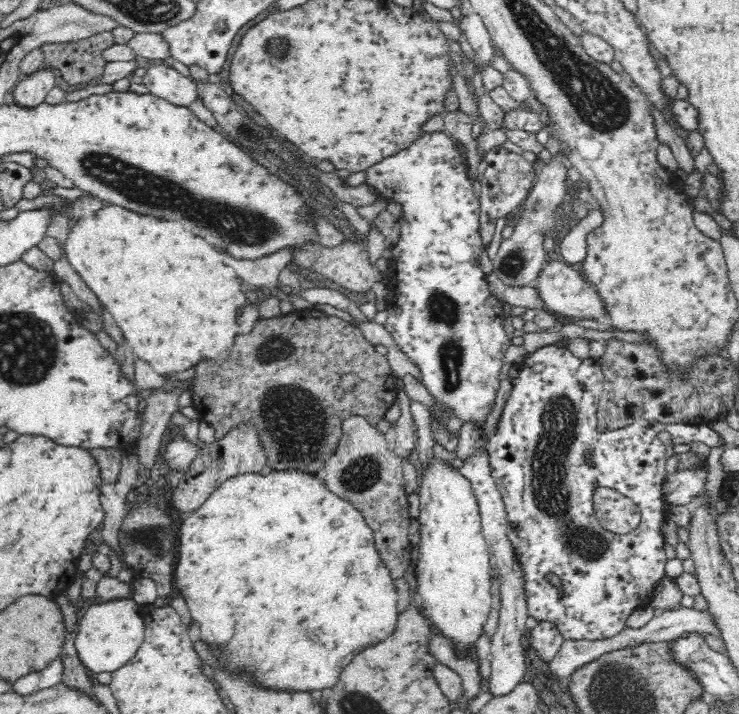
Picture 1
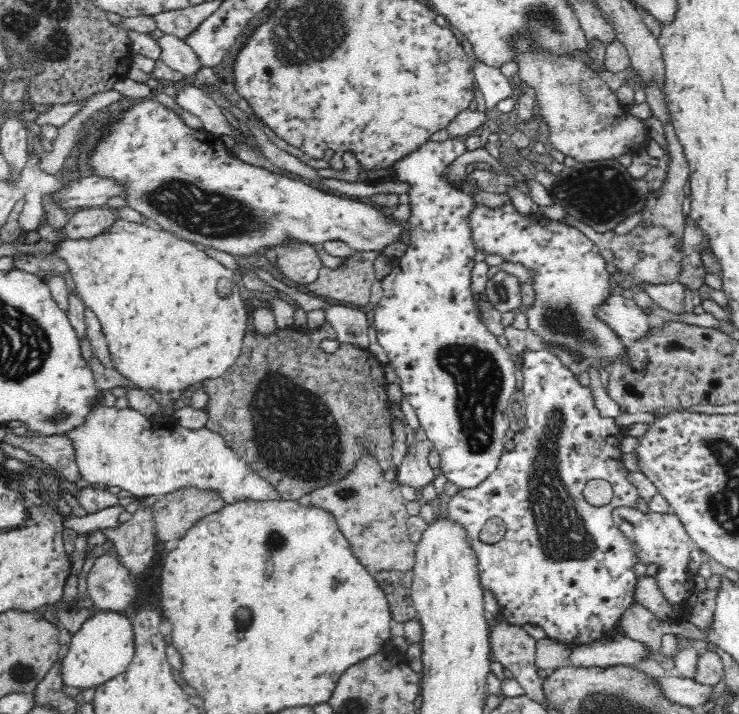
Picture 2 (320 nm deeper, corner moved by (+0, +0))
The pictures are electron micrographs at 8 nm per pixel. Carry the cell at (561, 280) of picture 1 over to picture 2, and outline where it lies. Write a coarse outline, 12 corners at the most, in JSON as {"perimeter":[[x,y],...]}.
{"perimeter":[[609,295],[593,316],[624,341],[654,322],[632,299]]}

